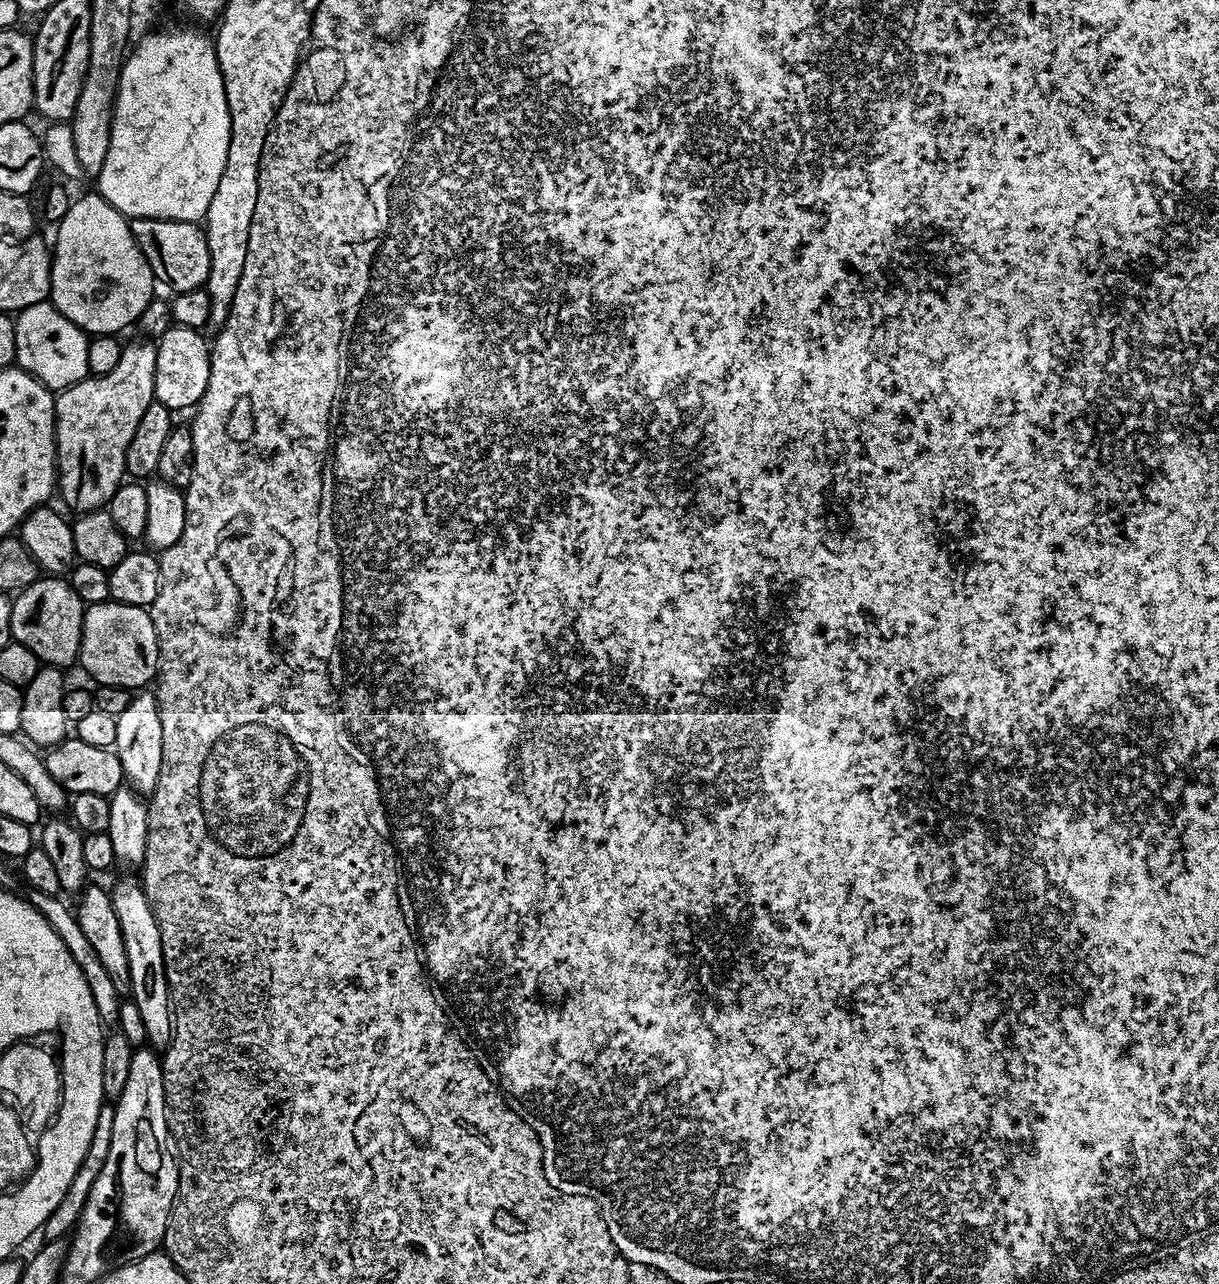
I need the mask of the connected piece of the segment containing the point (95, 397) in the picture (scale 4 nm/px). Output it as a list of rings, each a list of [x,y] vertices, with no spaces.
[[[148,338],[139,339],[121,347],[118,366],[110,374],[85,375],[56,396],[58,496],[73,508],[73,513],[103,509],[114,490],[120,488],[126,476],[126,446],[130,446],[146,406],[154,403],[156,344]]]

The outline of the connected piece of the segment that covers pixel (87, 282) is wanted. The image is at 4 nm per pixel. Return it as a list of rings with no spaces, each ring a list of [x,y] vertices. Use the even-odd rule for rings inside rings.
[[[88,190],[78,202],[68,205],[66,214],[55,225],[50,302],[80,327],[81,333],[120,334],[123,328],[139,321],[142,310],[154,299],[152,287],[157,287],[158,281],[131,233],[129,221],[103,200],[99,191]]]

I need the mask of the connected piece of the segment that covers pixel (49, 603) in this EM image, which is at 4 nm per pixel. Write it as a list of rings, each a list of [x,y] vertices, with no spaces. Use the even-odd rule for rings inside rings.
[[[38,578],[15,593],[8,627],[11,639],[30,650],[41,665],[68,670],[80,659],[85,607],[67,579]]]

